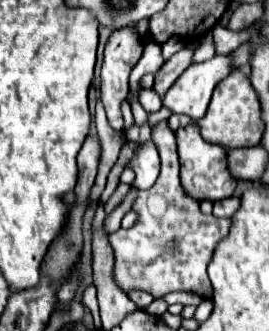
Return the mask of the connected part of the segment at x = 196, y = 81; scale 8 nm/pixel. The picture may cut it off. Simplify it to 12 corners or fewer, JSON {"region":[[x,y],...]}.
{"region":[[229,55],[191,63],[163,105],[193,121],[215,85],[233,71]]}

